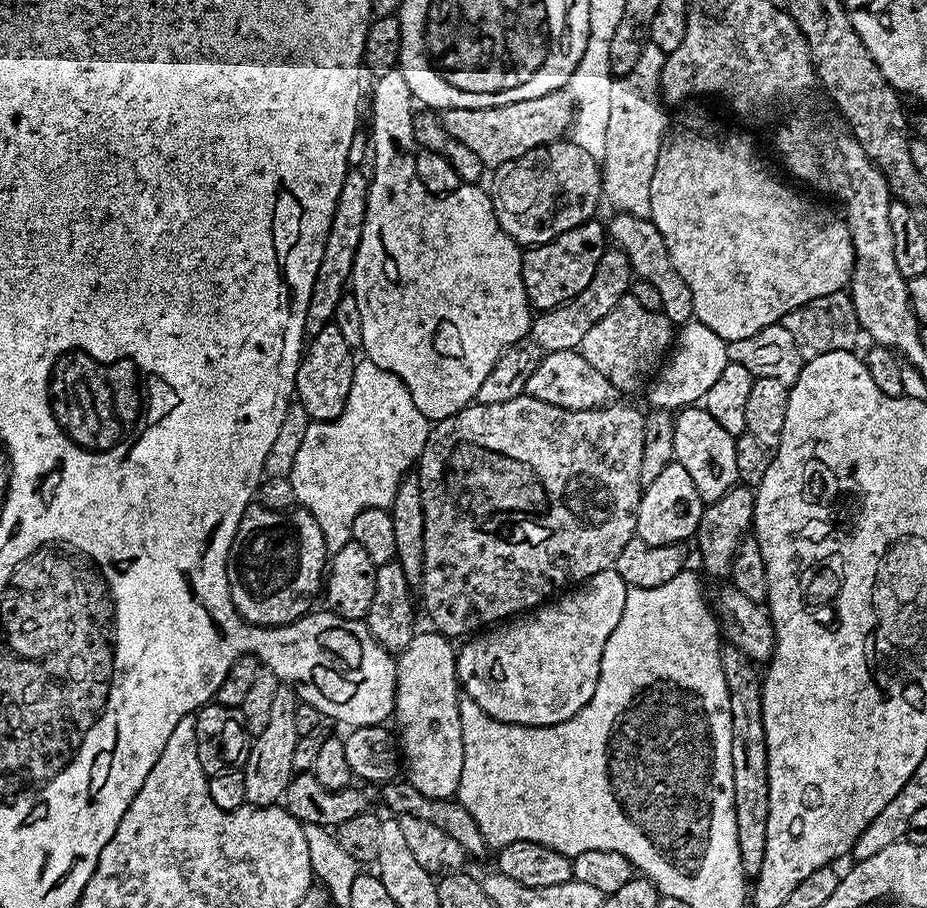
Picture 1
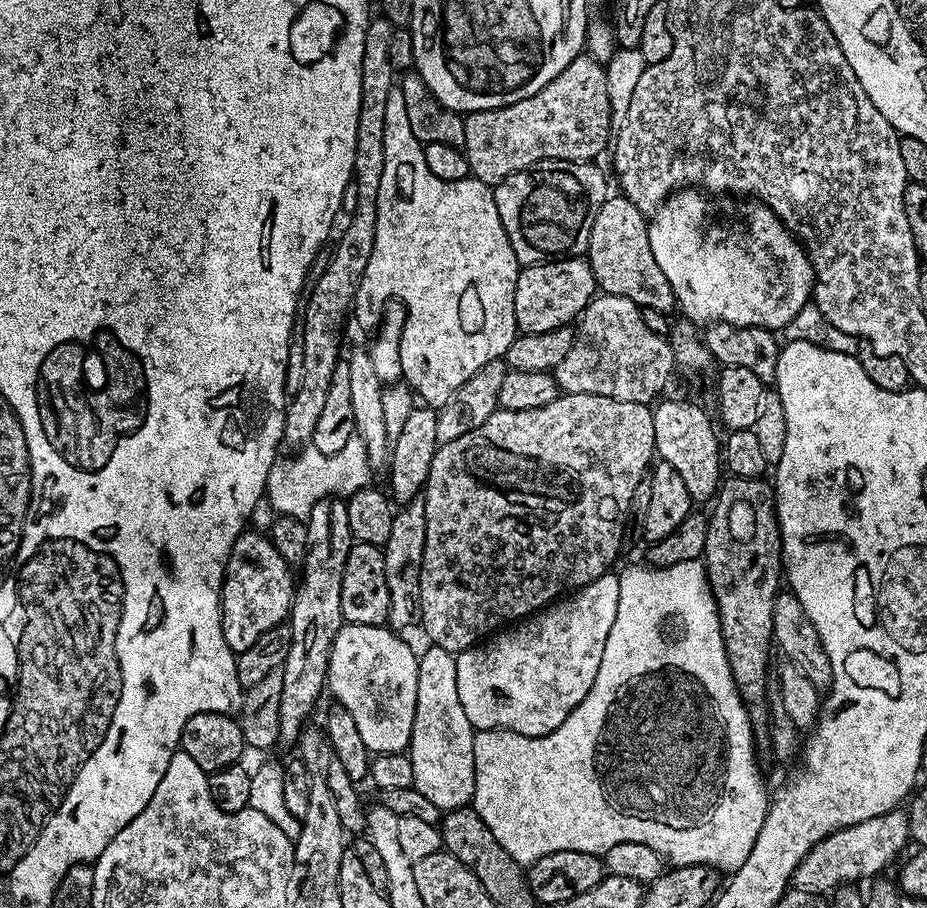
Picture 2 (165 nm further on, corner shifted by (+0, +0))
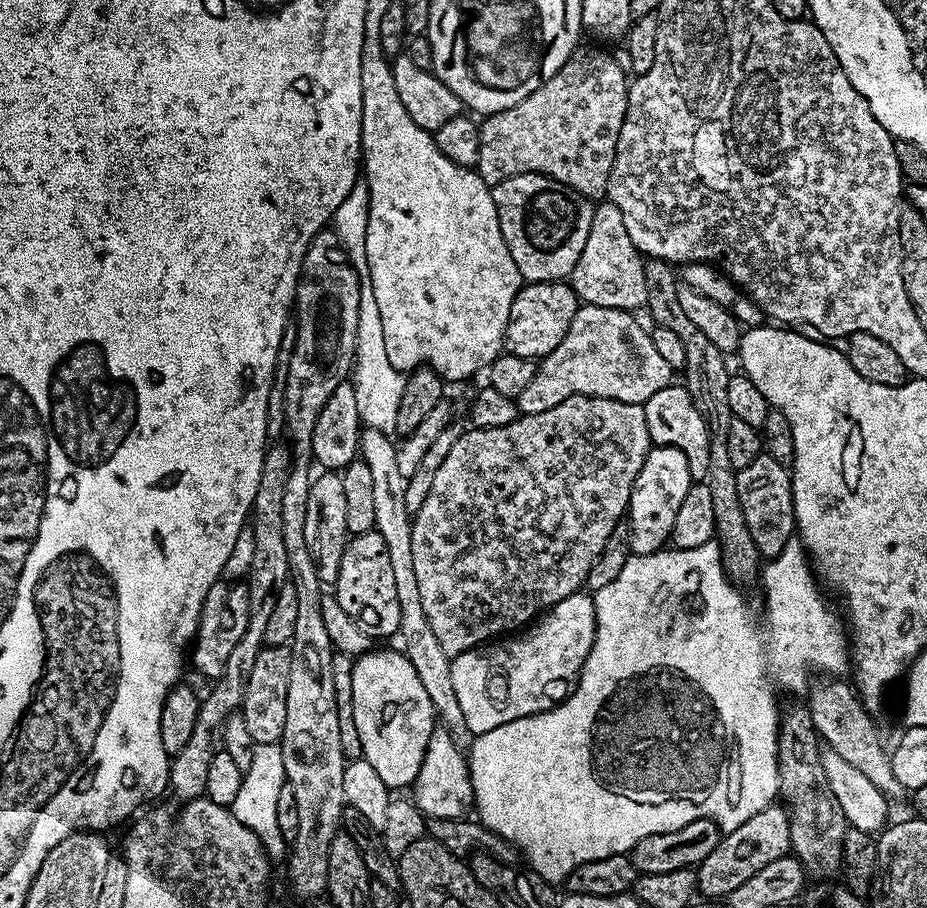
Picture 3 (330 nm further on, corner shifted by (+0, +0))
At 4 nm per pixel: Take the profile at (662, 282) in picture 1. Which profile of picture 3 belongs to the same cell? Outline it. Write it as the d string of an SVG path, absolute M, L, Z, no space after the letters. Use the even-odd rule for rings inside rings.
M611 202L600 203L592 209L590 234L586 234L586 246L582 246L582 254L574 266L570 283L583 303L635 313L636 308L643 309L647 302L646 260L634 242L630 242L626 222L622 222L622 210Z

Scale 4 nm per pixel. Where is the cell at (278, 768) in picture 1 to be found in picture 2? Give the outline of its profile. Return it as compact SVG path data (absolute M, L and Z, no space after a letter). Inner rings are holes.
M326 496L310 510L307 518L308 545L302 565L304 577L299 577L292 598L290 623L290 654L286 654L282 674L282 703L278 709L281 745L295 745L306 727L308 715L316 708L320 695L325 695L328 683L328 663L334 638L345 624L342 614L342 574L346 558L353 546L350 534L350 514L347 503L338 496Z

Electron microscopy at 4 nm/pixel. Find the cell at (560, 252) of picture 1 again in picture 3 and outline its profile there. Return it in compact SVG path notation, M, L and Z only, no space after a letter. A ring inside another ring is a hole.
M538 280L525 283L510 306L510 318L504 331L503 351L518 358L539 361L562 342L578 307L578 297L571 283L558 280Z

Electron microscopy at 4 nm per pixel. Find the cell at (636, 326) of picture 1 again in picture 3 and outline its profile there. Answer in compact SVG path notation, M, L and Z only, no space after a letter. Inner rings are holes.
M581 303L562 342L558 342L552 353L539 361L534 378L520 396L516 397L517 409L525 416L542 414L542 410L550 410L550 406L558 406L558 402L566 402L566 398L571 396L597 396L643 405L651 396L658 394L658 390L673 383L674 369L666 366L666 362L654 347L651 331L647 327L644 329L636 318L633 313L617 308Z

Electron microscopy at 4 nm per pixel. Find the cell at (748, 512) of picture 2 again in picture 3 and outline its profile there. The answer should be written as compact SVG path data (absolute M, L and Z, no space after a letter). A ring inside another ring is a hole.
M761 454L750 462L750 466L739 469L736 476L743 517L761 557L771 558L782 554L785 546L793 543L796 532L791 471L782 462L774 462L774 458Z

